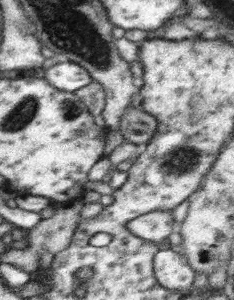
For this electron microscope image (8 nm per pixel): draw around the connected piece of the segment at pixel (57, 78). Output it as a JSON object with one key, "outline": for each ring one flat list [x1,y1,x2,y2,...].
{"outline":[[62,59,44,70,44,78,61,91,74,92,89,85,93,79,89,72,78,63]]}

